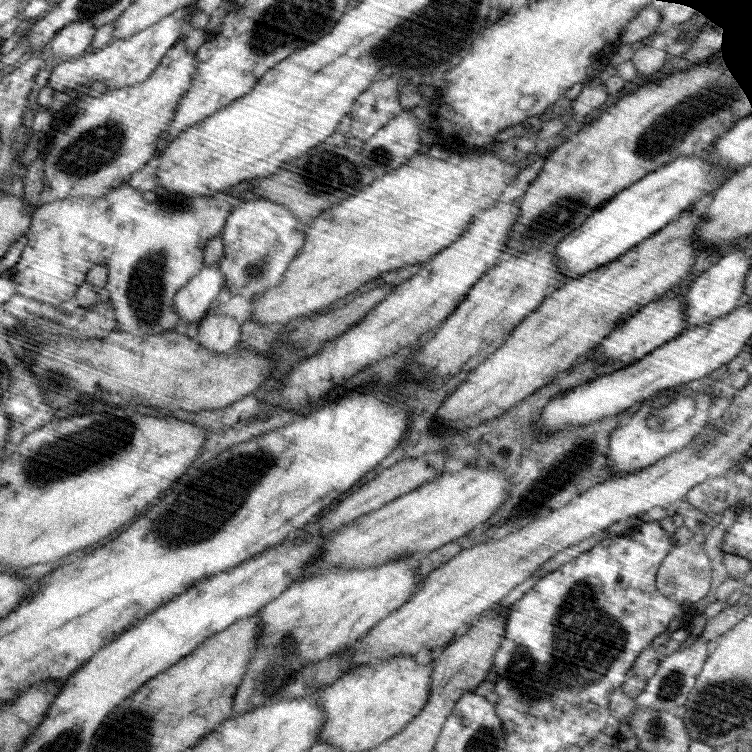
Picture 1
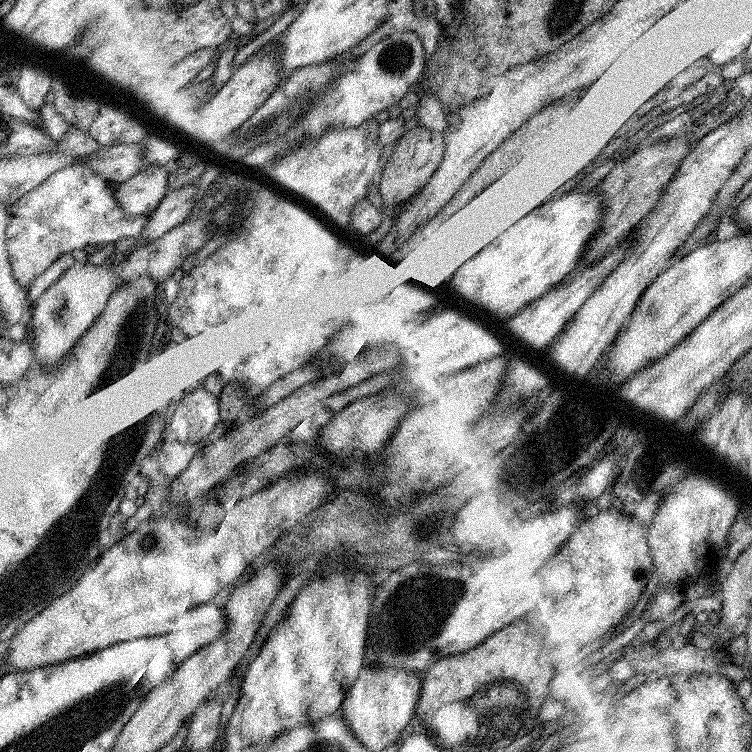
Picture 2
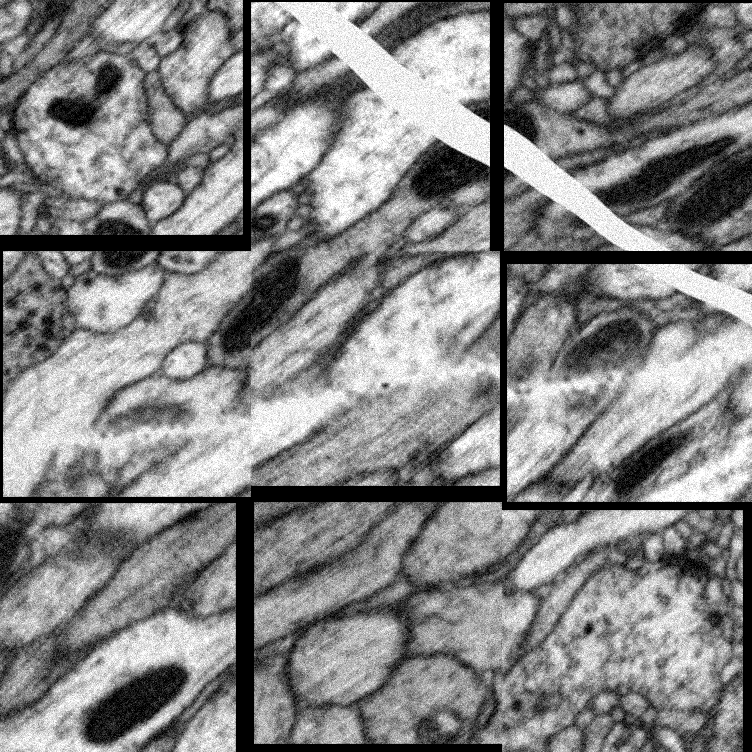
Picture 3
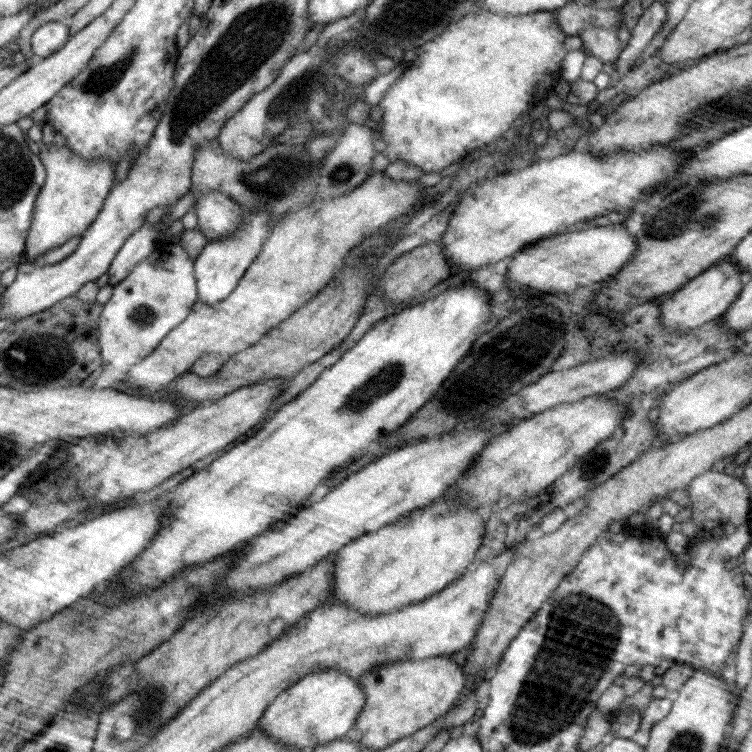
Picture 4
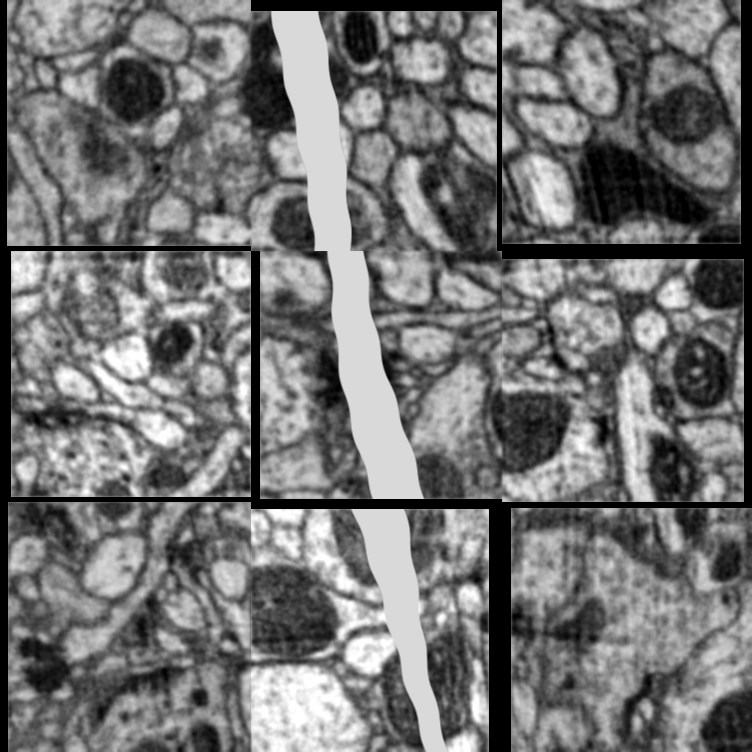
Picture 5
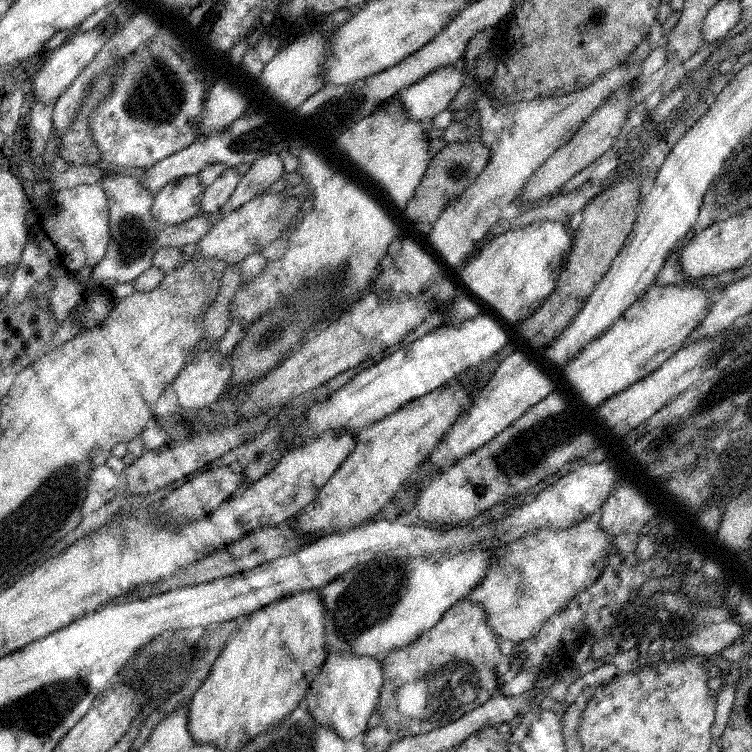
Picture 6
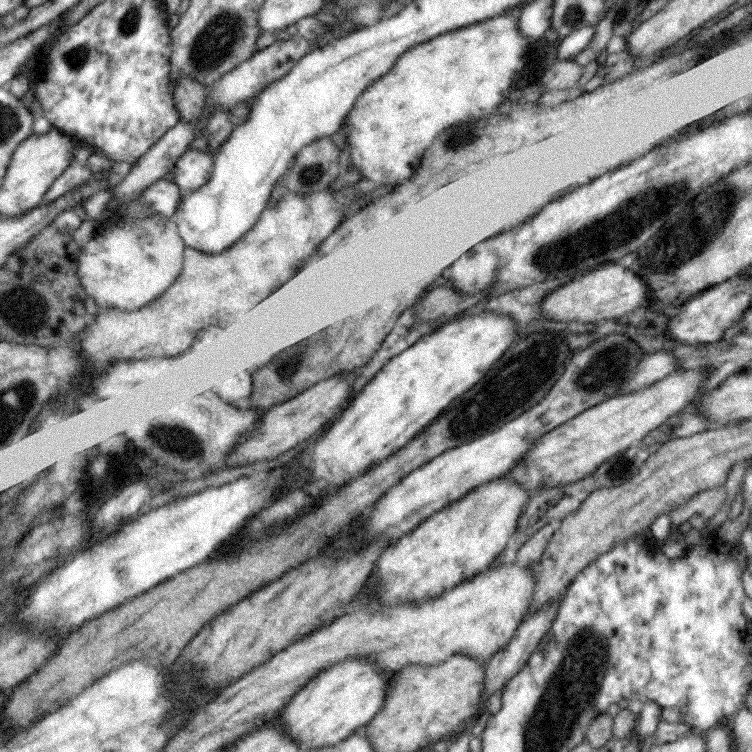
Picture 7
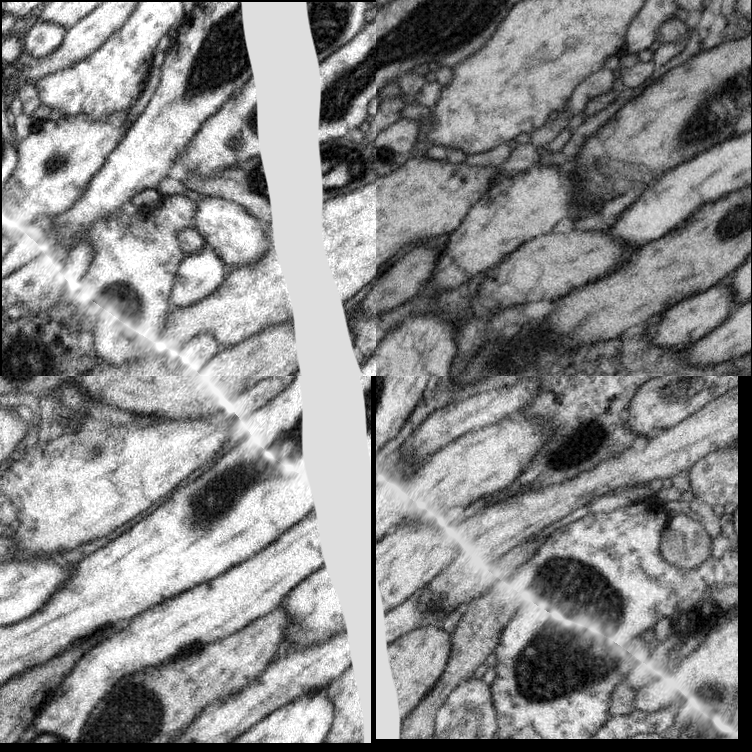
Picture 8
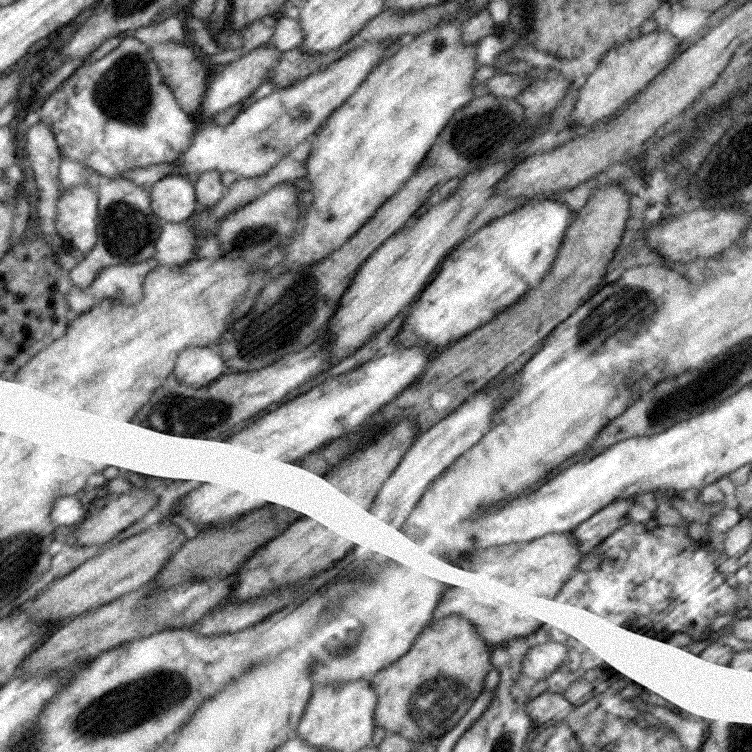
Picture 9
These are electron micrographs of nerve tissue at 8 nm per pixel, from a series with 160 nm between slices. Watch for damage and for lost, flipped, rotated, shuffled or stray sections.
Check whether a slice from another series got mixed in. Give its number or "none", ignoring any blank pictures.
5

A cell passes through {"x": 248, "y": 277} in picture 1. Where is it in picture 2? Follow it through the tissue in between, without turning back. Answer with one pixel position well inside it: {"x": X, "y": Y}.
{"x": 142, "y": 193}

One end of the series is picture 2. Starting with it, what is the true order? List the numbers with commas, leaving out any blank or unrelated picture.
2, 6, 9, 3, 7, 4, 8, 1

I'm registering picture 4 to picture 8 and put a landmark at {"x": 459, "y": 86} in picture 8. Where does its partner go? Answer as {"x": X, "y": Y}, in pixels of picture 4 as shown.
{"x": 438, "y": 83}

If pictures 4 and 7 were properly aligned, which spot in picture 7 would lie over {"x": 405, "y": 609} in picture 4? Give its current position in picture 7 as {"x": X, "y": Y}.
{"x": 418, "y": 622}

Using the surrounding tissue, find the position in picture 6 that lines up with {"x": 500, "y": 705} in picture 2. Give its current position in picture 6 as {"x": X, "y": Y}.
{"x": 460, "y": 677}

